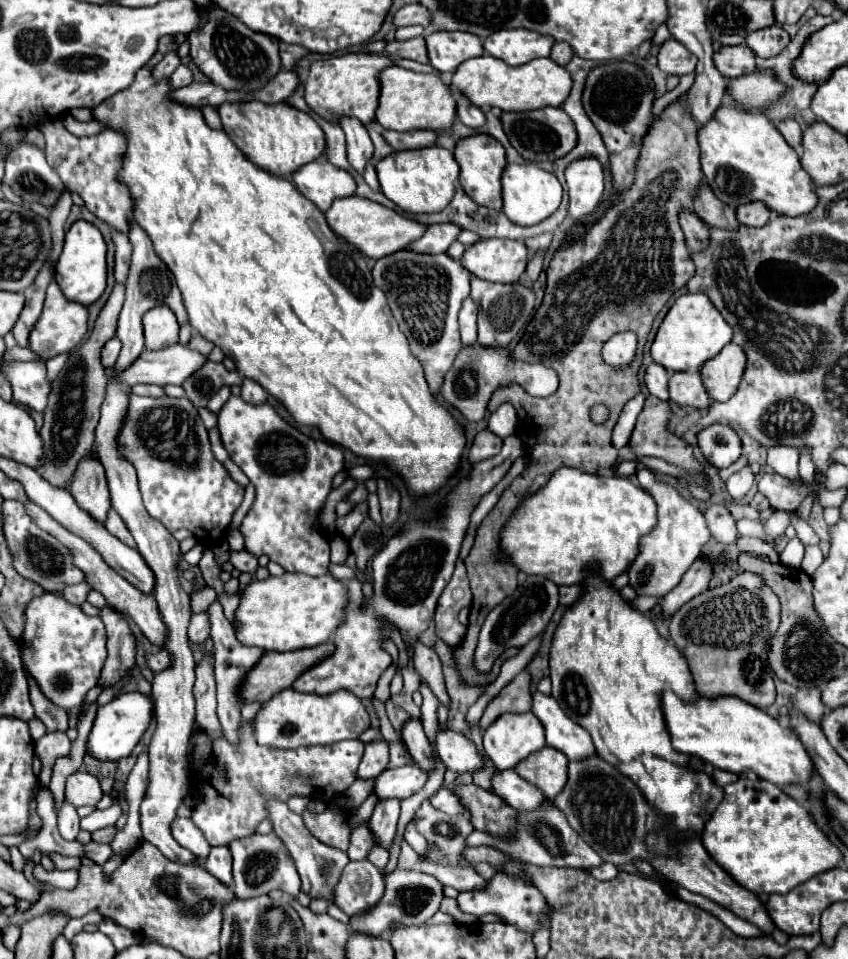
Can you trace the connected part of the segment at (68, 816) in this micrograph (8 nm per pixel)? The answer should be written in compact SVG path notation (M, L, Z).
M64 802L62 812L58 814L58 830L64 840L76 840L80 832L80 818L76 814L76 808L72 808L68 802Z

